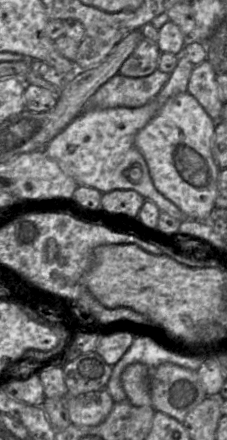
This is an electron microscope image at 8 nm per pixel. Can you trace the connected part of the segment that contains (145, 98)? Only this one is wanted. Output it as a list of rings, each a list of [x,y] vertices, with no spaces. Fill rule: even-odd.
[[[159,69],[145,77],[111,77],[87,100],[84,110],[116,107],[137,108],[154,98],[170,78]]]

